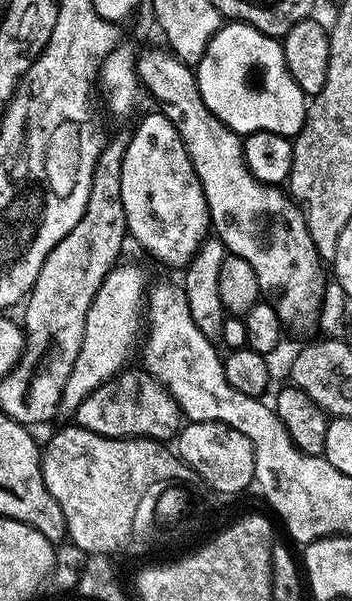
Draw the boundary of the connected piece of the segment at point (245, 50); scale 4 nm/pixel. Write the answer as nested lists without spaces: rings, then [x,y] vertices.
[[[241,21],[220,24],[213,39],[209,39],[194,74],[205,107],[209,107],[209,111],[213,111],[213,115],[217,115],[217,119],[221,119],[221,123],[228,125],[235,133],[246,135],[269,131],[293,139],[305,123],[309,101],[301,87],[297,87],[293,75],[289,75],[282,44],[276,38],[257,31],[252,25],[245,25]]]

